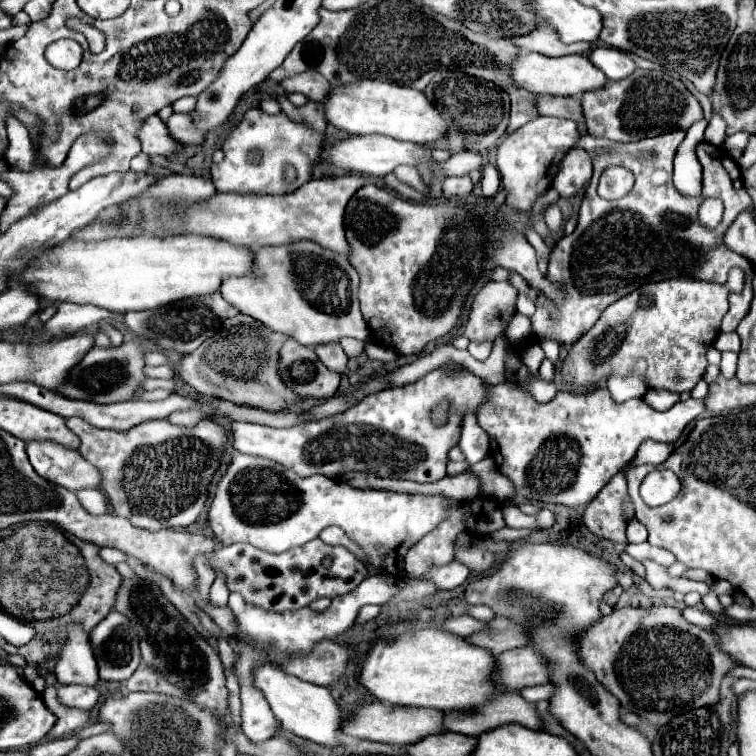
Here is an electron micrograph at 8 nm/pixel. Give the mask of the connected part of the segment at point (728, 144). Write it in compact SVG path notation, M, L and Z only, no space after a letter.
M737 132L731 136L727 136L724 141L724 148L729 151L732 148L744 150L749 142L750 134L747 132Z

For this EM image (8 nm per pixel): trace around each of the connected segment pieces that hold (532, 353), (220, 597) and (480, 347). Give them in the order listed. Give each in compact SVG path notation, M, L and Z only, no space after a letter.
M532 344L530 348L526 348L522 352L522 362L530 370L530 374L538 372L538 366L540 366L542 360L544 360L544 350L540 348L540 344Z
M216 572L216 580L210 588L210 600L214 600L216 604L224 606L228 602L228 588L226 588L226 576L222 572Z
M470 342L470 346L468 346L468 352L476 360L486 360L490 356L490 350L492 350L490 342Z

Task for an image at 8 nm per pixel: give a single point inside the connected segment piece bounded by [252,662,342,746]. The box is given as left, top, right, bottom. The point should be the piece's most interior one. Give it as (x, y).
(309, 711)

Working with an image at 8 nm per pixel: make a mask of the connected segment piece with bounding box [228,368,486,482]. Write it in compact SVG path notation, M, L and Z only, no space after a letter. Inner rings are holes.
M436 368L414 384L380 390L348 408L348 412L304 426L276 430L260 424L232 422L228 432L238 452L274 460L300 476L324 474L328 478L340 478L346 472L360 470L388 478L438 482L446 476L446 454L460 440L466 410L476 412L484 394L486 384L474 374L466 372L462 378L454 378L448 376L444 368ZM444 400L450 404L450 416L446 424L438 426L430 420L430 408L436 408Z

